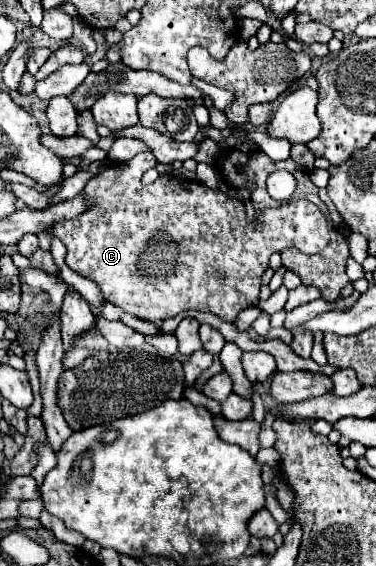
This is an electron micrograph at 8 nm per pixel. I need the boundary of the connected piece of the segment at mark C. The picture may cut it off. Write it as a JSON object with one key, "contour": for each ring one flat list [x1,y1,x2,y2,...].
{"contour":[[141,151,137,153,131,161,123,163,123,165,107,165,103,167,101,173,97,173,83,189,83,199,87,199,91,205,87,207,87,211,83,211,81,215,73,217,73,219,63,219,63,221,57,221,53,227,55,235,65,243,67,247,67,257,65,257,65,263,75,271,79,273,81,277,87,277,91,279,93,283,99,285,101,293,103,293,103,299,107,303,113,303,117,305,119,309,135,315,137,319,143,319,143,321,149,321,153,325,161,325,165,319,171,319,175,317,177,313,181,311,189,311,189,309,195,309,195,311,211,311,215,313,217,317,221,317,223,321,235,321,237,315,255,305,259,301,259,287,261,287,261,275,265,273,265,269,269,267,269,257,273,253,281,253,285,249,297,249,301,253,307,253,307,255,313,255,313,253,321,253,323,247,329,243,329,227,327,227,327,219,323,217,323,213,307,199,299,199,299,201,289,201,277,209,269,209,269,211,263,211,263,213,257,213,257,221,251,223,247,217,245,217,245,207,239,199,231,199,227,197,223,191,219,189,207,189,207,187,201,187,201,183,196,181,187,181,178,179,177,177,170,175,160,175,159,179,151,185,141,185,141,175,151,169,155,165,155,157,149,153,149,151]]}

